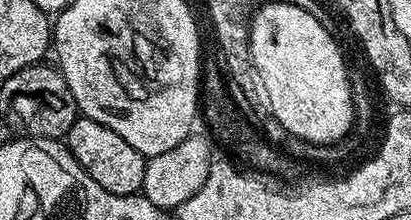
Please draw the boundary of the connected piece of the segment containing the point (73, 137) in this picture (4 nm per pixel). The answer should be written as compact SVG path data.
M76 117L65 136L65 145L79 168L94 180L96 186L105 188L105 192L137 194L142 191L148 159L126 140L121 140L113 128L105 128L105 124L97 124L97 120L92 118Z

